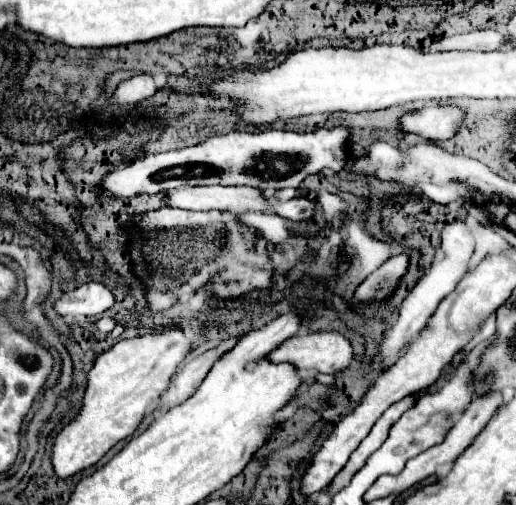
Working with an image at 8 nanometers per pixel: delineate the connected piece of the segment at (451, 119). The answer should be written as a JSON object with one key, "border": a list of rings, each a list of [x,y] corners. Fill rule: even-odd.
{"border":[[[428,106],[400,118],[400,126],[426,140],[442,142],[456,134],[462,122],[462,112],[454,106]]]}

